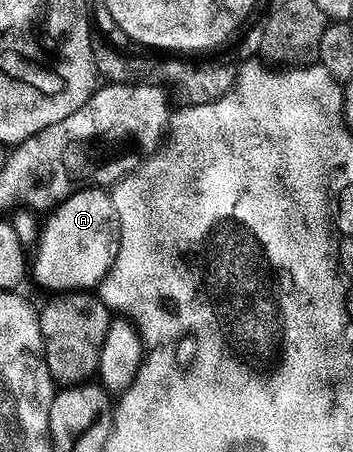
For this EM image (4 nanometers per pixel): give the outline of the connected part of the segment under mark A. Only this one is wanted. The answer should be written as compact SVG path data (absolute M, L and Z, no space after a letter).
M102 188L72 192L43 221L40 238L30 256L30 276L48 294L71 294L95 289L112 269L120 246L120 227L111 195Z

